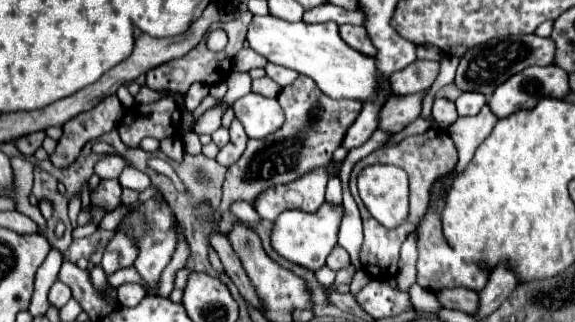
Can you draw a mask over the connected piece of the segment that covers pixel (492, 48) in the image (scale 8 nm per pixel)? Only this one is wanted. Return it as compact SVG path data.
M510 35L510 37L498 37L490 39L484 45L476 45L460 59L458 71L456 71L456 85L462 91L476 91L486 97L492 95L492 91L504 83L510 75L524 71L532 65L552 65L556 53L556 43L552 43L550 37L540 35Z

